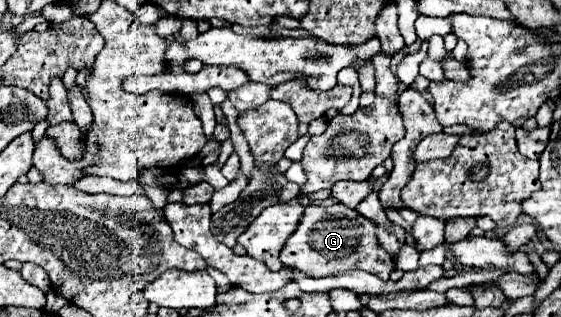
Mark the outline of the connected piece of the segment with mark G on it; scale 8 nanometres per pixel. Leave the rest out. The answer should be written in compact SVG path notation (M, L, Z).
M363 216L353 220L301 220L297 230L287 240L285 248L281 250L281 262L285 268L301 270L311 278L323 278L327 274L341 274L345 270L365 270L381 280L389 280L391 270L395 268L395 260L389 252L381 250L375 238L375 224Z

